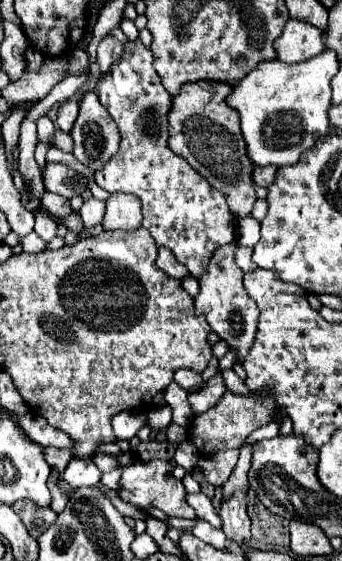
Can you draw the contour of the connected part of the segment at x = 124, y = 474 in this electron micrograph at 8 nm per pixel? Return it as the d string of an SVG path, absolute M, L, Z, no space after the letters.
M151 460L151 462L133 462L129 466L121 466L121 484L123 492L121 498L139 510L149 510L149 508L159 508L167 516L177 516L177 518L195 518L193 508L185 502L187 492L183 488L183 482L173 476L173 464L165 460Z

